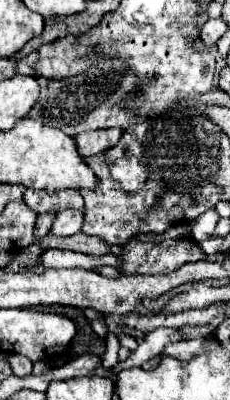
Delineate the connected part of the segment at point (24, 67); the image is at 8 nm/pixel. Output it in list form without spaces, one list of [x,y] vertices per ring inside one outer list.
[[[33,52],[30,55],[16,61],[16,69],[22,75],[37,75],[33,66],[38,60],[38,53]]]

